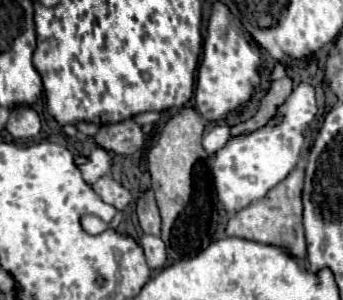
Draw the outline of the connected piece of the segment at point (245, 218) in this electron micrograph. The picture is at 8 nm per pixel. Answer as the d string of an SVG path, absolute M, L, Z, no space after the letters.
M295 168L285 180L281 180L273 190L269 190L265 198L239 210L227 222L227 234L263 244L277 244L285 248L289 254L293 254L297 260L303 260L305 258L305 230L303 230L303 202L301 202L303 178L305 170Z

